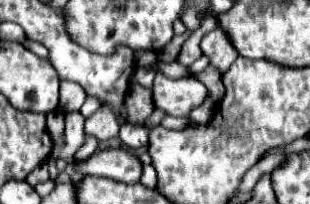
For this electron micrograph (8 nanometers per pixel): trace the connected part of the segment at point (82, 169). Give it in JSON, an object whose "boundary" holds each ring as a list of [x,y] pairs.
{"boundary":[[[107,148],[91,154],[87,160],[79,160],[75,164],[75,172],[81,176],[101,176],[117,182],[139,182],[125,178],[139,178],[141,162],[125,148]]]}

